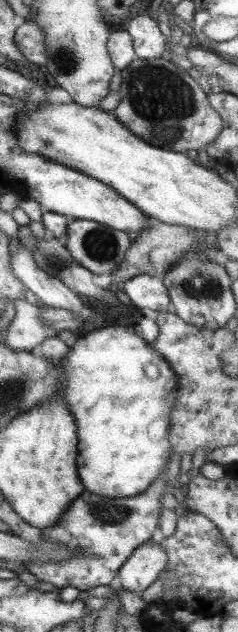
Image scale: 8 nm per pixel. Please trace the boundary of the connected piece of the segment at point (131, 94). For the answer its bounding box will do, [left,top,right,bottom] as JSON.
[114,57,221,153]

